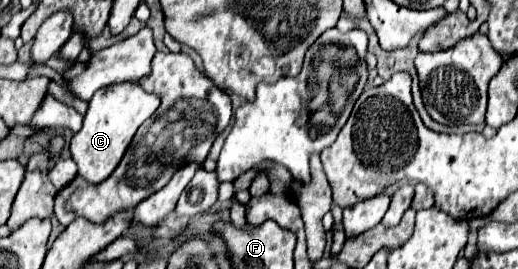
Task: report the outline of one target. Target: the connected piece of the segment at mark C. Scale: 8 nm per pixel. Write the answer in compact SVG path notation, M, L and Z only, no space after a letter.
M117 83L109 85L107 89L99 89L89 101L81 131L71 139L71 157L79 167L79 177L89 183L105 181L119 165L137 127L157 111L159 103L161 101L157 99L157 95L143 91L141 85L133 83Z

